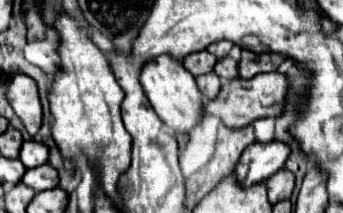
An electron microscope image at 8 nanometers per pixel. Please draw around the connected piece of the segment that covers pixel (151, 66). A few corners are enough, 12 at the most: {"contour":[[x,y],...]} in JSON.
{"contour":[[170,55],[146,61],[140,85],[172,133],[202,119],[194,75]]}

